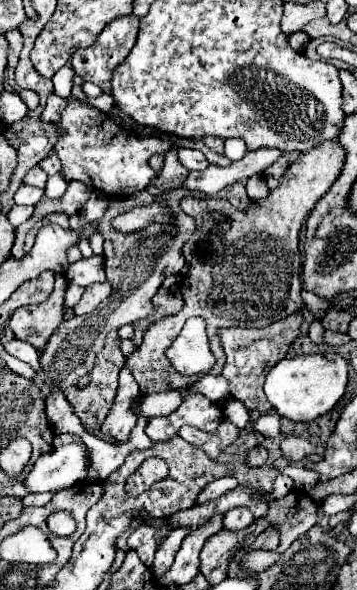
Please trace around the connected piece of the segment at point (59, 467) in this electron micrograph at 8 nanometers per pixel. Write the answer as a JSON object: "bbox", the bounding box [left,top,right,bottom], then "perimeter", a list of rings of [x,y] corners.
{"bbox":[21,445,87,493],"perimeter":[[[63,445],[55,447],[53,453],[47,453],[35,461],[27,477],[21,481],[29,493],[45,493],[45,491],[63,491],[67,487],[73,487],[75,483],[83,481],[87,477],[87,447],[85,445]]]}

